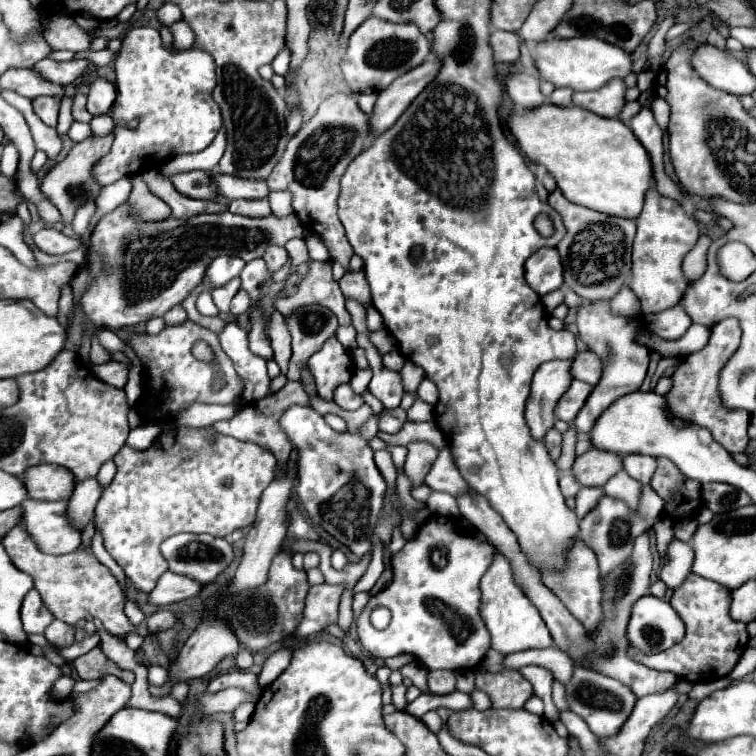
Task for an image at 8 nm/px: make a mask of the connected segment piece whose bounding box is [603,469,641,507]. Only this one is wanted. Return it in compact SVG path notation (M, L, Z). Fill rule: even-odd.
M621 469L619 475L613 475L613 477L609 479L609 483L603 487L603 491L605 491L607 495L611 495L611 497L623 499L629 507L635 507L637 497L639 497L639 491L641 491L641 485L639 485L635 479L631 479L631 477L627 475L627 471Z

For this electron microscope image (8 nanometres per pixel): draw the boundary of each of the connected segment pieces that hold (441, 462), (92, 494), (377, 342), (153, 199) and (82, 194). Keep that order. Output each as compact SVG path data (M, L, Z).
M445 447L439 453L439 457L435 459L429 475L425 477L425 485L429 485L433 491L443 491L453 497L459 497L459 495L471 491L471 487L465 483L465 479L455 469L449 447Z
M97 477L75 483L75 491L69 503L69 517L79 529L83 529L85 523L93 519L95 503L101 499L101 495L103 495L103 487L97 481Z
M375 331L375 333L371 335L371 339L373 339L373 345L379 349L379 353L381 353L381 355L385 355L385 353L389 353L389 351L397 349L395 339L393 339L387 331Z
M135 175L135 179L131 179L131 183L133 183L133 191L131 191L127 203L133 211L133 219L163 221L163 219L171 217L171 209L167 207L167 203L163 203L157 195L147 191L147 185L143 183L143 179L139 175Z
M111 131L109 135L91 135L89 139L77 143L69 155L57 163L43 179L41 183L41 191L45 193L45 197L61 211L63 215L63 221L67 225L67 231L69 231L69 225L71 225L71 219L75 215L75 209L79 205L83 205L87 199L95 199L101 191L101 187L95 183L95 179L91 177L91 167L97 159L101 159L105 155L105 145L111 145L115 139L115 131Z

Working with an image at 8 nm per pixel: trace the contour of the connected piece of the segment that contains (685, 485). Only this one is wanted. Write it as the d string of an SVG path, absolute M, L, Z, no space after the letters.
M657 457L657 469L655 469L655 475L651 477L651 483L649 483L657 495L665 501L664 512L669 517L672 517L675 521L681 521L681 519L687 519L687 517L693 517L695 515L695 509L701 505L701 483L695 481L695 479L687 479L677 467L675 463L671 463L671 459L659 459Z

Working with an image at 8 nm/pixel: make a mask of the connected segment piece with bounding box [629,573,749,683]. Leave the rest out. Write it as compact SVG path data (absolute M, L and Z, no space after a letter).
M691 573L685 579L685 583L673 591L671 597L671 607L685 623L685 637L675 647L657 655L641 655L633 647L629 647L629 655L655 671L671 671L677 677L691 683L715 681L729 675L749 643L745 623L733 621L729 617L729 603L731 603L731 591L727 587Z

